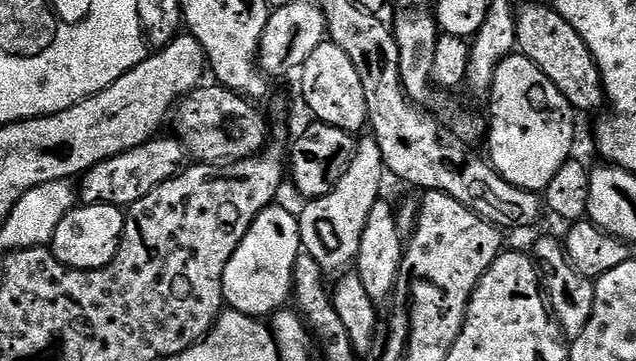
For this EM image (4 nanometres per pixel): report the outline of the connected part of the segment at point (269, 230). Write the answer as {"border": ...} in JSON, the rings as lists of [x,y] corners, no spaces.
{"border":[[[274,204],[259,212],[251,228],[247,228],[247,236],[243,236],[231,260],[227,260],[227,268],[223,268],[221,296],[224,305],[258,320],[284,307],[288,303],[285,301],[291,298],[295,264],[302,252],[301,223],[294,211],[292,214],[287,207]]]}

